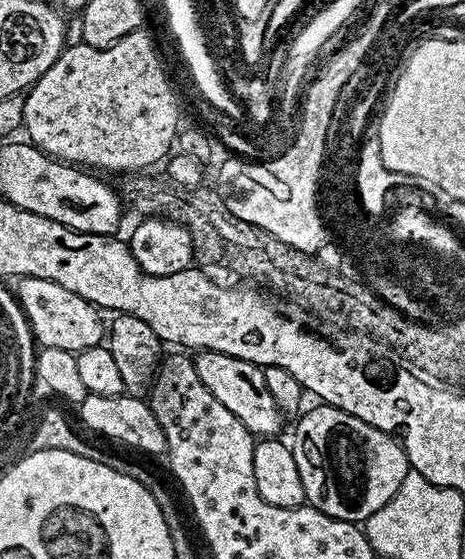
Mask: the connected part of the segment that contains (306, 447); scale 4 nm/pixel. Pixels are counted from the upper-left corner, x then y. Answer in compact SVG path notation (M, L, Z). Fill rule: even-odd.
M315 405L312 411L306 411L298 416L295 436L289 439L293 461L297 461L297 473L301 473L301 485L305 485L306 502L334 519L366 524L367 518L388 503L397 489L401 489L401 481L405 481L409 464L402 442L336 407Z

